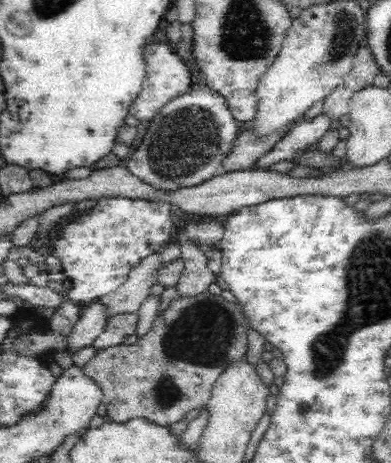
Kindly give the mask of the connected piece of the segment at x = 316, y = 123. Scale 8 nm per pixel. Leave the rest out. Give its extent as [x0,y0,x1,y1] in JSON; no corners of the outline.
[255,113,331,170]

